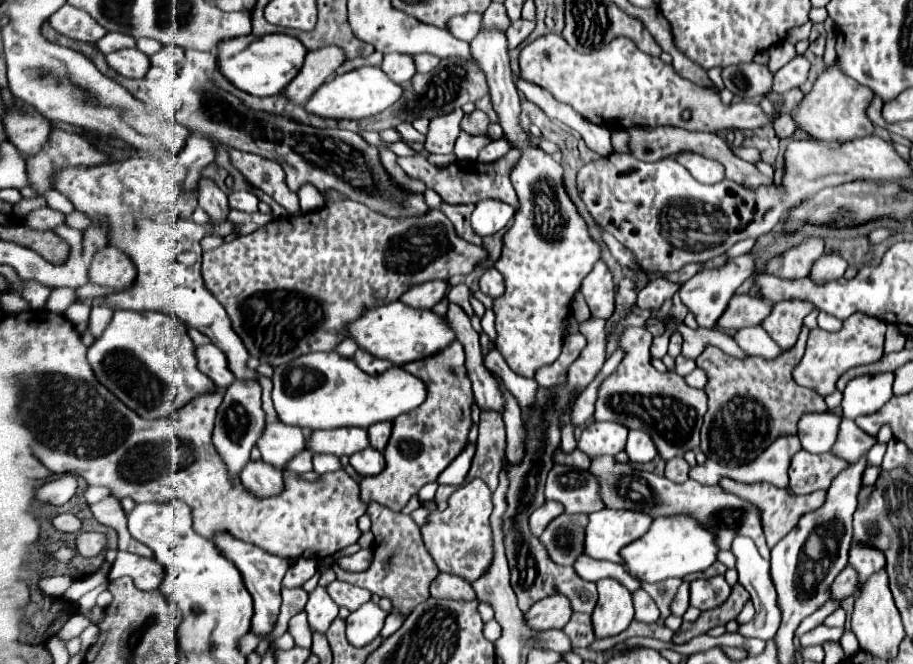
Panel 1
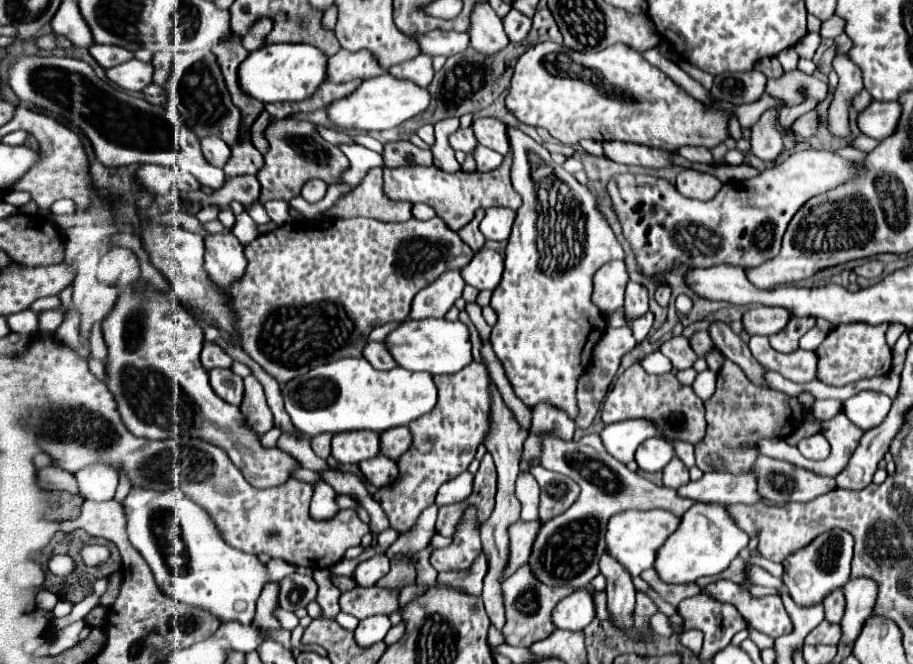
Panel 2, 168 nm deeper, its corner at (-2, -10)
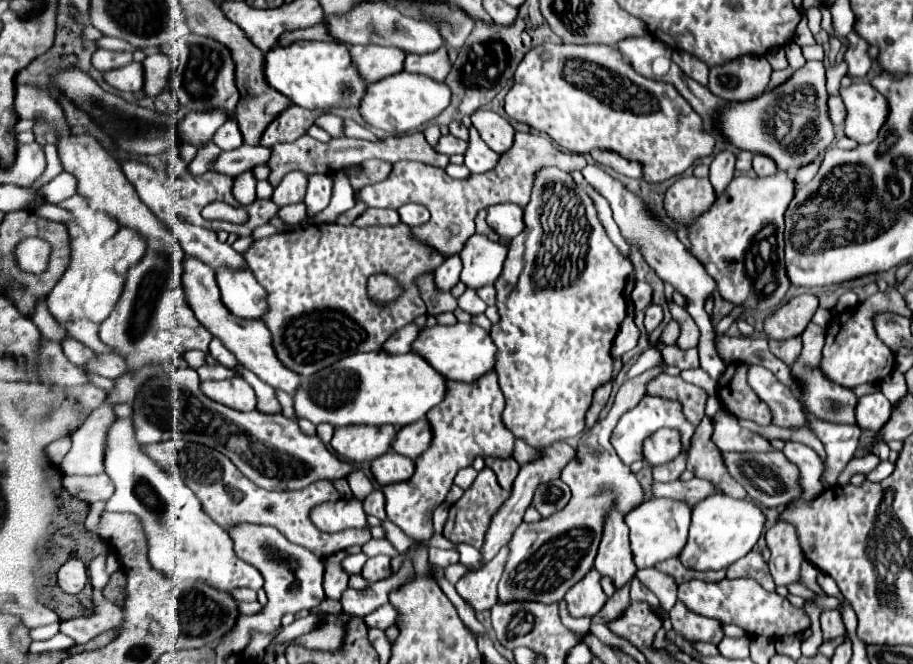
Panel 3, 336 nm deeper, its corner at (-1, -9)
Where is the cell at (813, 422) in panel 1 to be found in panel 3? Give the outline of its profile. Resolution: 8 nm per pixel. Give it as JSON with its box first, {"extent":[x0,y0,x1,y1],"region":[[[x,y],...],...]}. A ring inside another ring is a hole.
{"extent":[782,442,824,500],"region":[[[786,442],[782,452],[790,462],[794,462],[800,468],[800,478],[802,478],[802,486],[804,486],[802,498],[804,500],[816,498],[820,494],[820,490],[824,490],[824,486],[820,484],[820,474],[824,470],[824,462],[822,462],[820,454],[800,442]]]}

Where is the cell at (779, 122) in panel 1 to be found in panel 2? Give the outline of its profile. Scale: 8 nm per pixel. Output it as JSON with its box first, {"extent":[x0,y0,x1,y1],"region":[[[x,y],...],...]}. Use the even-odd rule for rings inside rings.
{"extent":[793,111,819,139],"region":[[[809,111],[809,113],[801,115],[801,117],[793,123],[793,131],[795,131],[799,137],[803,137],[803,139],[815,137],[817,127],[819,127],[819,113],[817,113],[817,111]]]}

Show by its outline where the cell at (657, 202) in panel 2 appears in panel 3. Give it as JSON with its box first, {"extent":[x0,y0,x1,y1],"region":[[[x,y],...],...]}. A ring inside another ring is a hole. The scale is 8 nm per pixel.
{"extent":[688,170,796,310],"region":[[[778,170],[768,178],[750,178],[738,176],[732,178],[728,190],[720,194],[714,204],[700,216],[696,216],[688,226],[688,240],[692,244],[690,252],[698,258],[708,274],[716,280],[718,292],[722,298],[730,300],[732,304],[742,304],[746,308],[758,310],[774,310],[778,308],[786,292],[790,288],[790,280],[784,268],[784,212],[796,194],[796,182],[786,170]]]}

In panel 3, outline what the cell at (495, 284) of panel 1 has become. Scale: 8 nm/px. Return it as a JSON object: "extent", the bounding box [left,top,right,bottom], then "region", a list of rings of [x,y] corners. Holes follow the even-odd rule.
{"extent":[460,234,508,288],"region":[[[480,234],[468,238],[464,250],[460,252],[462,258],[462,274],[460,280],[468,288],[482,288],[494,284],[502,272],[508,248],[500,242],[492,242]]]}

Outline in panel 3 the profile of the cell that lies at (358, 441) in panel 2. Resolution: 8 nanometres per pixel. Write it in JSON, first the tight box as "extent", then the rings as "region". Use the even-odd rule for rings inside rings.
{"extent":[330,426,394,462],"region":[[[344,426],[336,428],[330,444],[348,462],[368,462],[386,454],[394,436],[394,426]]]}

